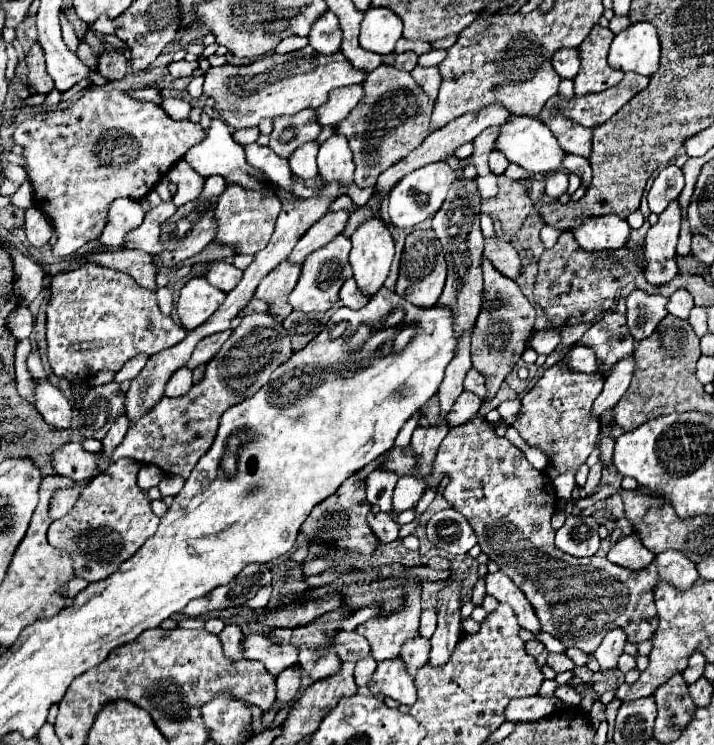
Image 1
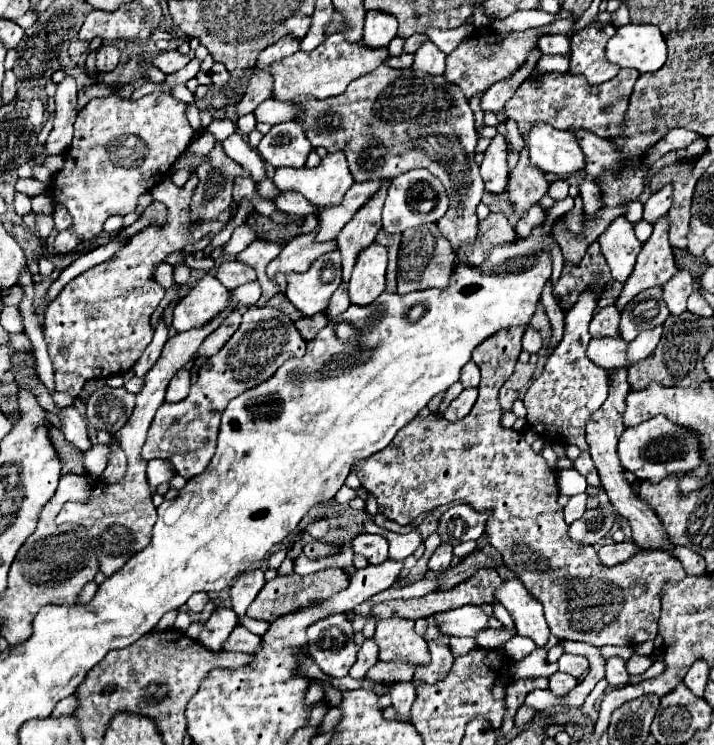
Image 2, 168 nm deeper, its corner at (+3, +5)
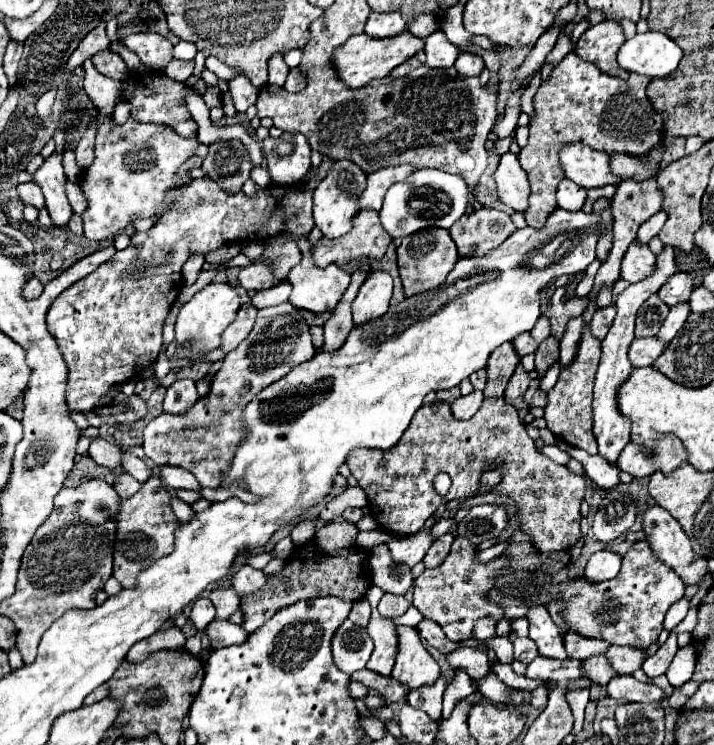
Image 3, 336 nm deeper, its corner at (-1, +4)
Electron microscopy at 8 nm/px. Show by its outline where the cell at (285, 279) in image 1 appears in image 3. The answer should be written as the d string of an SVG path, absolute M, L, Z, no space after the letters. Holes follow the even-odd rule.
M361 210L357 214L357 218L353 218L353 230L349 230L349 234L341 236L341 238L321 238L317 244L311 246L311 256L313 256L313 262L319 266L319 268L325 268L327 264L335 262L339 264L347 274L353 274L355 270L359 270L359 264L363 260L373 260L373 258L381 258L387 250L391 242L391 236L389 232L381 226L379 222L379 214L373 212L373 210Z

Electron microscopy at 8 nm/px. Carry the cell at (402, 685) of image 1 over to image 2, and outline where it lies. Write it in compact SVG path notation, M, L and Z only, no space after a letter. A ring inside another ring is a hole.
M393 683L393 685L387 685L387 689L391 695L393 707L397 711L397 721L411 721L409 711L411 711L411 705L415 703L413 685L411 683Z

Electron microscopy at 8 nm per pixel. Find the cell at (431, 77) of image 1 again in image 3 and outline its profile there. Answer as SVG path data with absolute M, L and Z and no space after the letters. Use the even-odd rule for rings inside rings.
M441 30L433 32L429 38L425 38L425 66L429 68L451 68L455 58L459 56L457 46L453 46Z

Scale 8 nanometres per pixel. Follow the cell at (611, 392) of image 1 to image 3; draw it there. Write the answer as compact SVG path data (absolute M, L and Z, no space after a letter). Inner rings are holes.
M677 304L677 306L673 306L671 312L669 312L669 316L665 318L665 322L663 322L657 338L661 338L661 342L667 344L677 334L677 330L683 326L683 322L689 316L689 312L691 312L689 304Z

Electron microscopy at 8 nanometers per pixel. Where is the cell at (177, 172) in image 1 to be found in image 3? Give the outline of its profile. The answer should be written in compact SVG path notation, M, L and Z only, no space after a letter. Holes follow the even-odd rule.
M323 158L319 166L319 174L307 184L307 186L267 186L259 188L259 192L253 198L247 198L243 192L237 194L227 194L217 182L211 178L201 178L201 180L191 180L189 186L179 186L177 190L167 190L167 202L169 210L157 216L157 222L141 232L131 236L131 244L115 252L113 260L105 262L95 270L93 274L85 276L79 280L75 286L65 290L49 308L47 314L47 324L49 332L55 338L67 370L67 406L69 410L77 412L89 412L99 406L99 398L113 386L127 382L135 378L139 372L143 372L147 366L151 366L159 354L159 348L163 344L161 328L163 320L179 296L183 282L179 276L181 266L185 260L193 254L207 254L227 242L243 242L243 240L265 240L277 234L287 234L289 238L297 240L299 236L307 236L311 228L315 226L313 216L311 216L311 196L313 188L319 184L319 180L327 174L331 168L333 160Z

